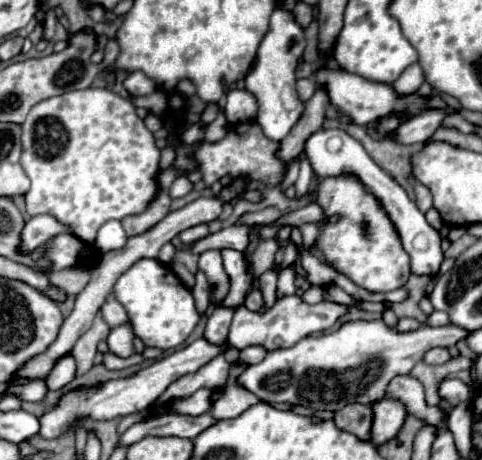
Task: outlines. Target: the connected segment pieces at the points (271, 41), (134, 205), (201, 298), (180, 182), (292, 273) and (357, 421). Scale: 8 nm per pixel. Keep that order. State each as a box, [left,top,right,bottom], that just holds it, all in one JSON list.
[[244,10,306,142],[20,88,160,244],[192,272,210,314],[170,176,192,198],[278,266,296,298],[334,404,372,440]]

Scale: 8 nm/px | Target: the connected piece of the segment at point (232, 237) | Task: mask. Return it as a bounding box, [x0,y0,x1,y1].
[190,224,252,254]

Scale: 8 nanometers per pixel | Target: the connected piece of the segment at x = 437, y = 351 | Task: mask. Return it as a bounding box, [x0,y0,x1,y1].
[422,348,450,364]

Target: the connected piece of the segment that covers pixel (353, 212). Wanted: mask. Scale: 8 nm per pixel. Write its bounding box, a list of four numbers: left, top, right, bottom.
[316,174,410,292]

